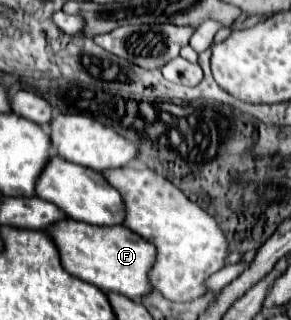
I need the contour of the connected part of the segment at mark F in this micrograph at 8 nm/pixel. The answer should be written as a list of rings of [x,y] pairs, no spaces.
[[[69,218],[69,226],[57,226],[51,236],[59,248],[61,262],[71,276],[89,282],[103,292],[123,294],[135,302],[141,302],[153,292],[149,272],[157,258],[157,248],[129,228],[113,226],[109,230],[101,230],[101,226],[85,226],[85,222]]]

